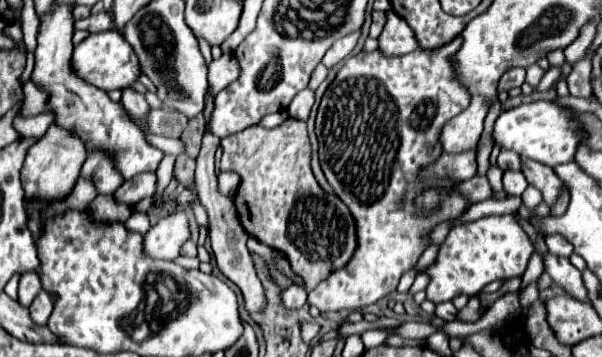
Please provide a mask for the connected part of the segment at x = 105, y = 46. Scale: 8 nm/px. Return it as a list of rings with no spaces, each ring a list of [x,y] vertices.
[[[111,29],[103,33],[91,33],[85,41],[81,41],[73,49],[73,73],[77,73],[77,77],[87,81],[89,85],[95,85],[97,89],[113,91],[113,89],[125,89],[131,83],[135,83],[137,73],[141,71],[131,45],[125,41],[121,33]]]

